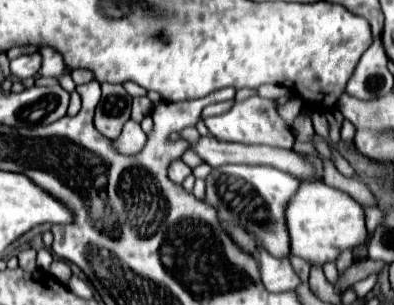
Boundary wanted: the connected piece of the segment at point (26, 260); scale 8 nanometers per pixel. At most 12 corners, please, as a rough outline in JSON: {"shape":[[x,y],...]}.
{"shape":[[34,249],[21,251],[19,265],[27,271],[37,267],[37,252]]}

